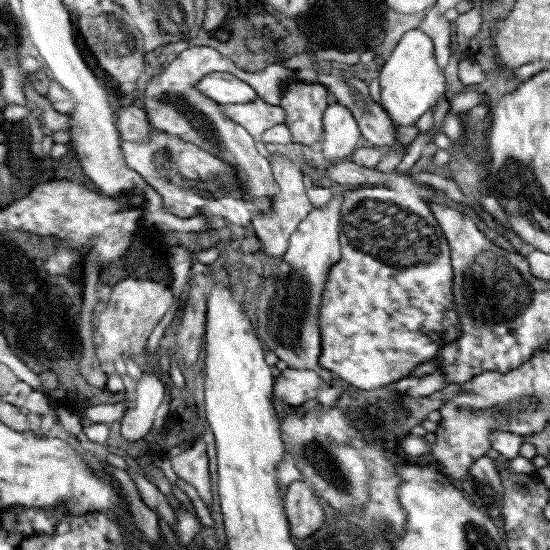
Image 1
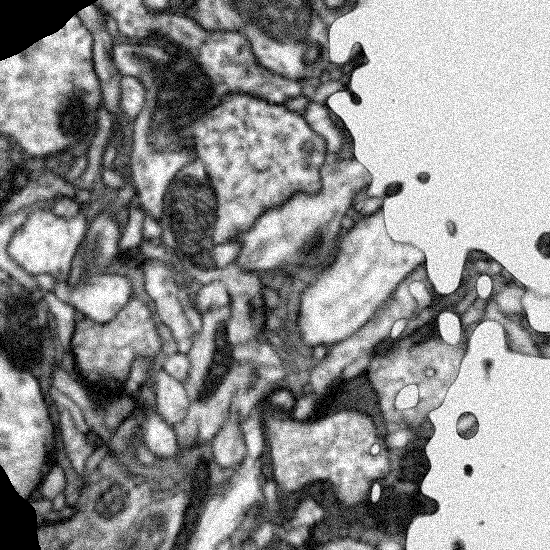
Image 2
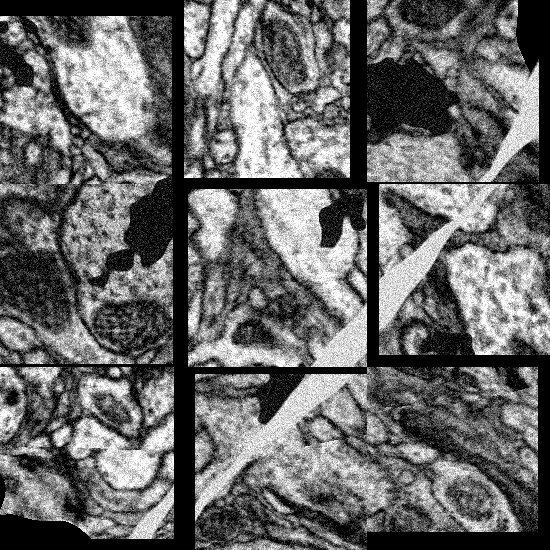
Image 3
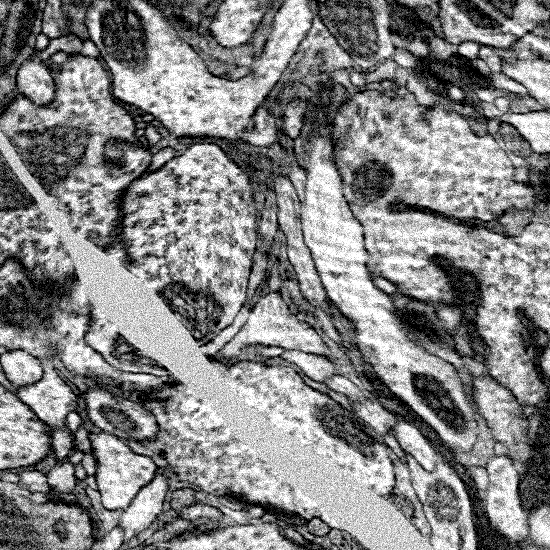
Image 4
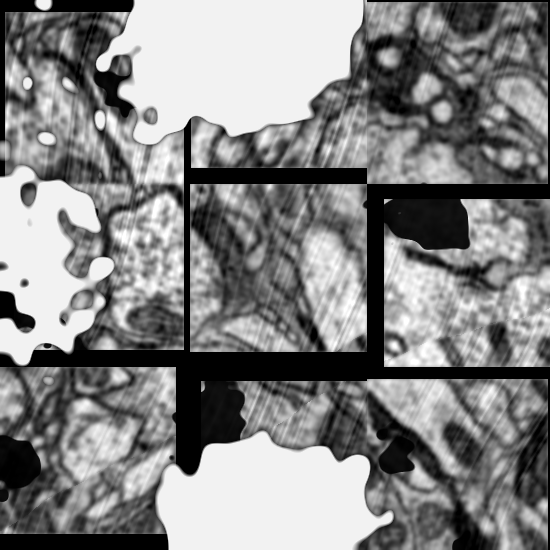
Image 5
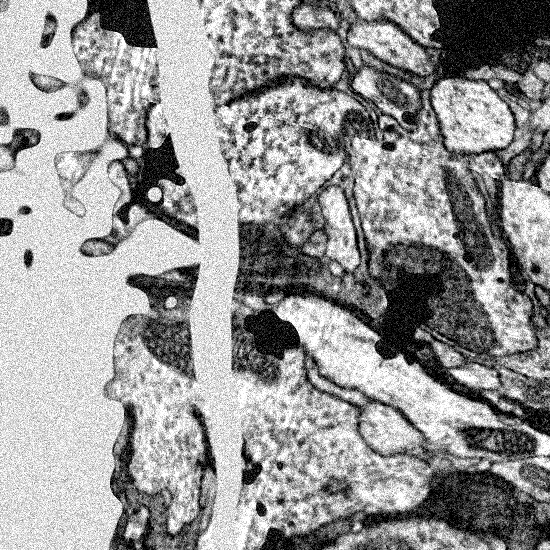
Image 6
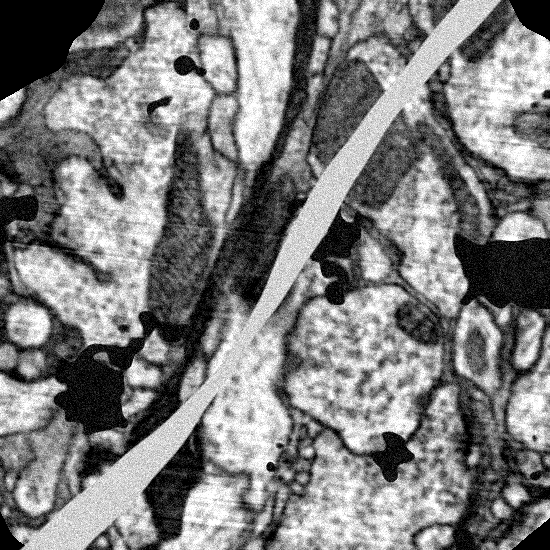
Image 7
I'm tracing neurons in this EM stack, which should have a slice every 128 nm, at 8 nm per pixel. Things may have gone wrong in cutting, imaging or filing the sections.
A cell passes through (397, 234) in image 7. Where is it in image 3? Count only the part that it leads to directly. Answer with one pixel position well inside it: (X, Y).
(304, 463)

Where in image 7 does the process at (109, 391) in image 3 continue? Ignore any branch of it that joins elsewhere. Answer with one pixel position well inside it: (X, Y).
(478, 338)

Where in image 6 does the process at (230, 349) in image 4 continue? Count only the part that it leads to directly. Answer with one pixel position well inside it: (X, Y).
(342, 244)

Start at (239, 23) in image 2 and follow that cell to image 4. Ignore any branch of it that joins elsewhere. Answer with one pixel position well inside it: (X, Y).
(17, 196)

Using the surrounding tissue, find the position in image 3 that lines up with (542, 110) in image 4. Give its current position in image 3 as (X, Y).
(499, 109)

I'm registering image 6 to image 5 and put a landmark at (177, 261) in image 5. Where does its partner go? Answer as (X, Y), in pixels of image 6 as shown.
(255, 176)

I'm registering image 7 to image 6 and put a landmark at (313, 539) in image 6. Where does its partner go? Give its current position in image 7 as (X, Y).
(101, 59)

